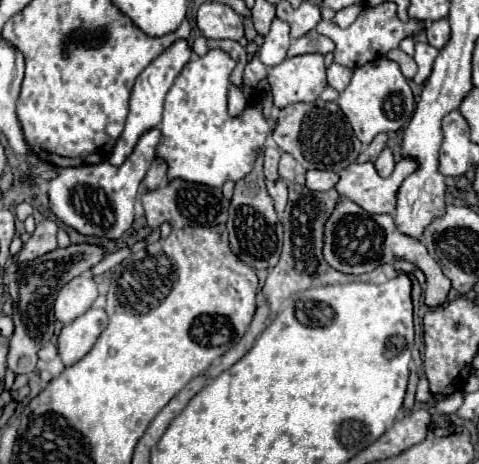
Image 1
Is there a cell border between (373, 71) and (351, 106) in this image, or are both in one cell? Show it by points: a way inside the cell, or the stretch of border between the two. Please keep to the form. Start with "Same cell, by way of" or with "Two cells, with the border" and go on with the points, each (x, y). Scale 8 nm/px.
Same cell, by way of (357, 88)

